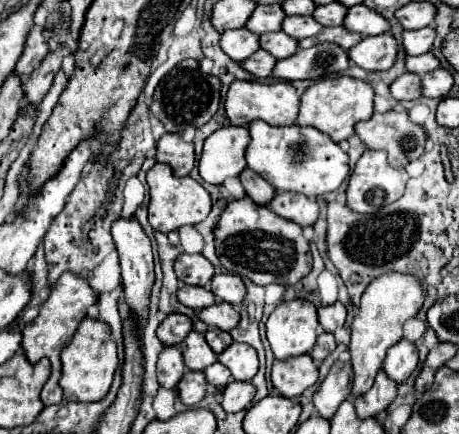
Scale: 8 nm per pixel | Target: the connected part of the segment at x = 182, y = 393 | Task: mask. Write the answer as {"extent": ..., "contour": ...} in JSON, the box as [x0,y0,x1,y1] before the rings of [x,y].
{"extent":[179,371,207,407],"contour":[[[187,371],[179,383],[179,399],[183,401],[183,405],[187,407],[197,405],[205,397],[205,393],[207,393],[205,375],[199,371]]]}

